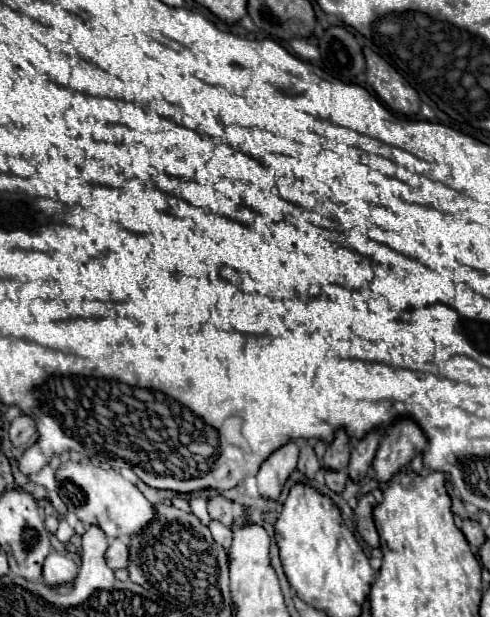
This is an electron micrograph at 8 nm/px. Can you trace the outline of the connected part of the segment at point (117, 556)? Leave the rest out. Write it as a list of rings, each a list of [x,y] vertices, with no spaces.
[[[116,537],[110,539],[108,551],[106,551],[106,563],[110,569],[124,569],[128,563],[128,551],[126,551],[126,541]]]

